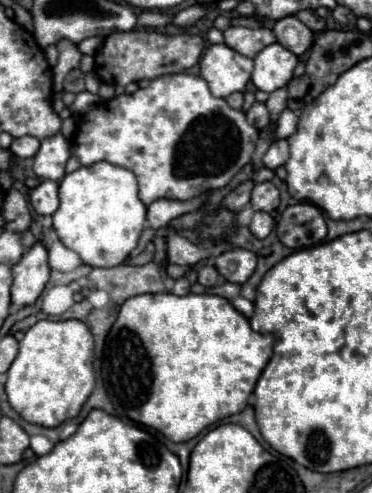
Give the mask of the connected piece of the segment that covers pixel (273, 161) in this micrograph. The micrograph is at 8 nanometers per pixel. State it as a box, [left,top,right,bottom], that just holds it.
[262,140,288,170]

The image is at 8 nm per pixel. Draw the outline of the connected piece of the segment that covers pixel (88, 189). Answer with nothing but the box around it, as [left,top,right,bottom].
[54,162,146,268]

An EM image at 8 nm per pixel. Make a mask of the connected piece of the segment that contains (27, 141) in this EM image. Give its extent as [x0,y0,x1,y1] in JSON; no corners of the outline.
[10,136,40,158]

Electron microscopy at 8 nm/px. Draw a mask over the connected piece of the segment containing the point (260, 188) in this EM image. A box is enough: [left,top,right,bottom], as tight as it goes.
[250,182,280,212]

